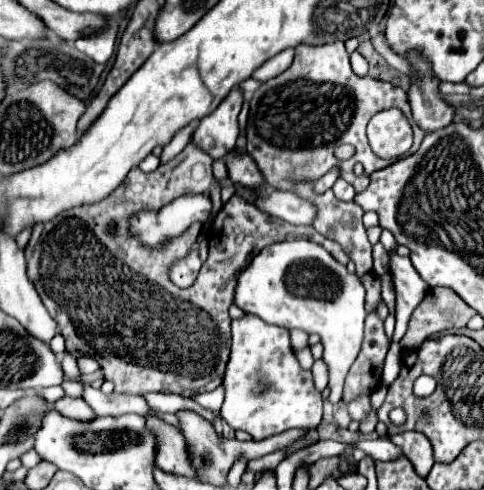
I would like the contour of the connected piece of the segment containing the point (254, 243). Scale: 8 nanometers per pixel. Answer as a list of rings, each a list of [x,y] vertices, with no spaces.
[[[193,143],[187,145],[173,161],[169,161],[163,167],[157,167],[153,173],[143,173],[141,169],[133,169],[123,185],[115,189],[107,199],[93,205],[75,207],[69,211],[63,211],[49,223],[37,223],[33,227],[33,235],[29,239],[29,245],[25,247],[25,259],[27,259],[27,277],[35,285],[39,297],[43,299],[47,311],[57,321],[61,335],[65,341],[87,341],[83,345],[85,355],[93,355],[97,363],[101,365],[105,379],[115,383],[117,393],[127,395],[143,395],[147,391],[169,391],[177,395],[187,395],[187,391],[211,391],[221,385],[225,363],[229,359],[229,347],[231,347],[231,319],[229,319],[229,305],[233,303],[233,291],[237,285],[237,275],[249,265],[249,261],[267,245],[305,237],[313,239],[315,243],[323,245],[339,263],[347,265],[349,257],[343,253],[341,245],[335,241],[329,241],[321,233],[317,233],[313,227],[295,227],[285,221],[277,221],[275,217],[259,211],[249,201],[241,199],[239,195],[231,197],[219,215],[215,217],[209,235],[209,259],[203,263],[197,281],[191,287],[177,287],[169,279],[169,267],[187,257],[193,239],[201,233],[201,223],[193,223],[181,237],[173,239],[163,251],[151,251],[145,249],[137,239],[131,239],[127,233],[127,215],[139,211],[139,209],[159,209],[167,203],[167,199],[175,199],[177,181],[191,181],[197,173],[211,173],[213,159],[199,151]]]

